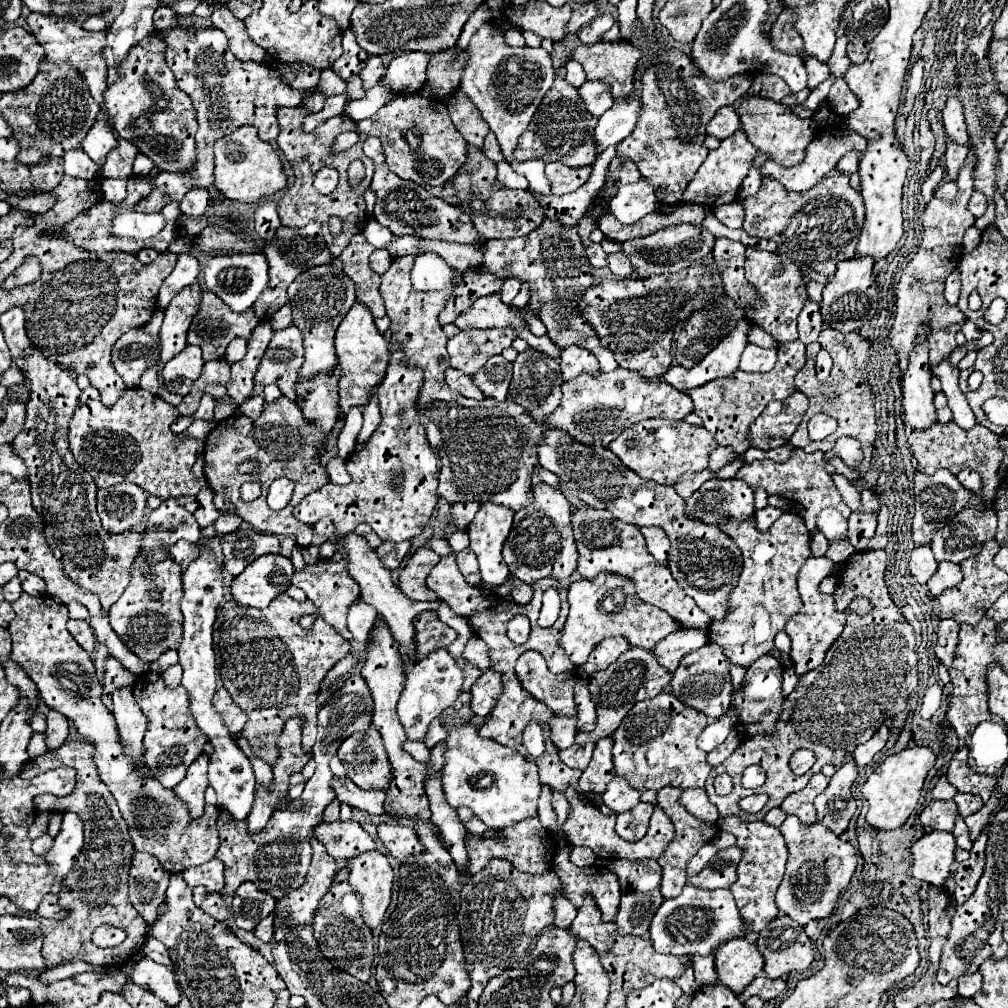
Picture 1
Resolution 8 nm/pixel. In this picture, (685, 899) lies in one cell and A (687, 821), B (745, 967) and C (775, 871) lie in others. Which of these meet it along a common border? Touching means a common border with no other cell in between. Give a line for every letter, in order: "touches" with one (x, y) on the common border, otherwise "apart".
A: touches (676, 896)
B: touches (729, 939)
C: touches (739, 910)

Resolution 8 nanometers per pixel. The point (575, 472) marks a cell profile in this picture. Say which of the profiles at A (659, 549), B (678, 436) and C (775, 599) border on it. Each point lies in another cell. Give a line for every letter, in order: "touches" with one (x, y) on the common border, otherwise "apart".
A: touches (666, 536)
B: touches (635, 472)
C: touches (738, 577)

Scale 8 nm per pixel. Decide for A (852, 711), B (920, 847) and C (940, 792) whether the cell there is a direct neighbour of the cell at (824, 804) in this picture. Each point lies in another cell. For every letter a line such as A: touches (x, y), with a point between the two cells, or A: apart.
A: touches (844, 763)
B: apart
C: apart

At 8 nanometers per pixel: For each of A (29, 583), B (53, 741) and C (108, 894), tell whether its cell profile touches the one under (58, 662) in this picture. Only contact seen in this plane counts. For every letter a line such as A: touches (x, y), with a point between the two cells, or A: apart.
A: touches (33, 594)
B: touches (61, 713)
C: touches (110, 792)

